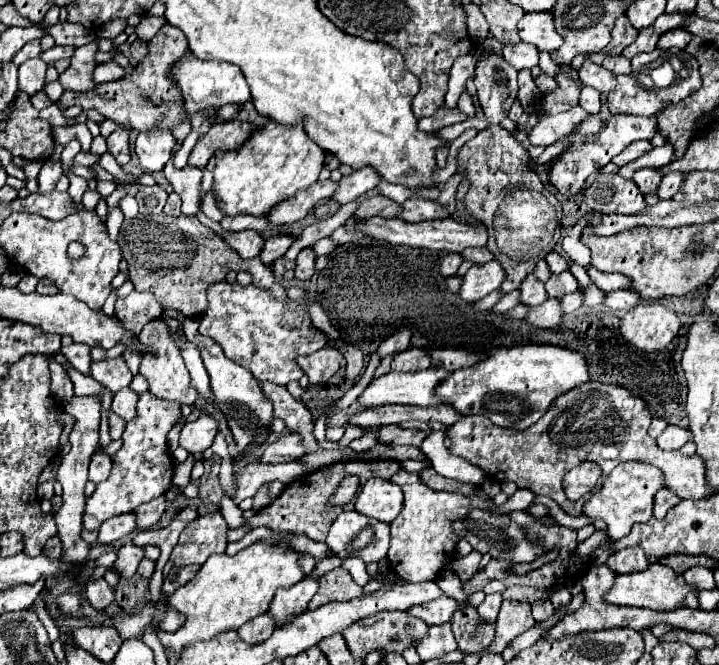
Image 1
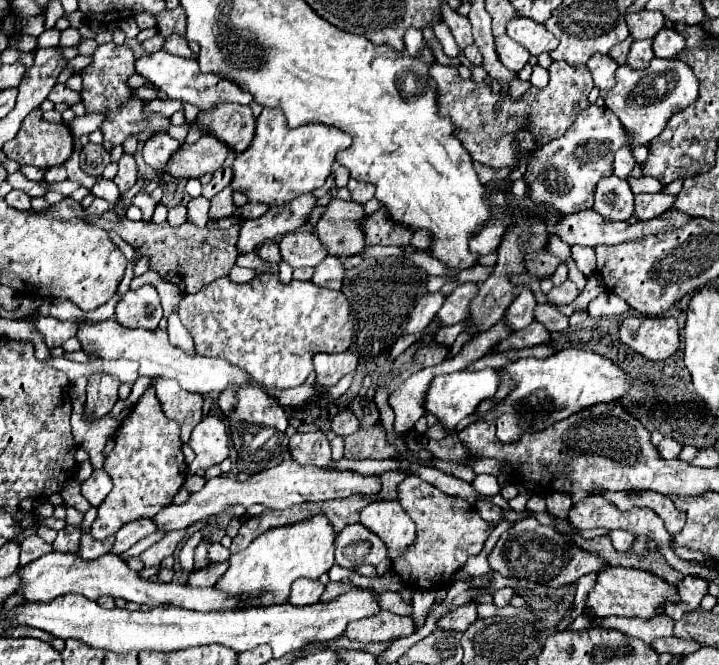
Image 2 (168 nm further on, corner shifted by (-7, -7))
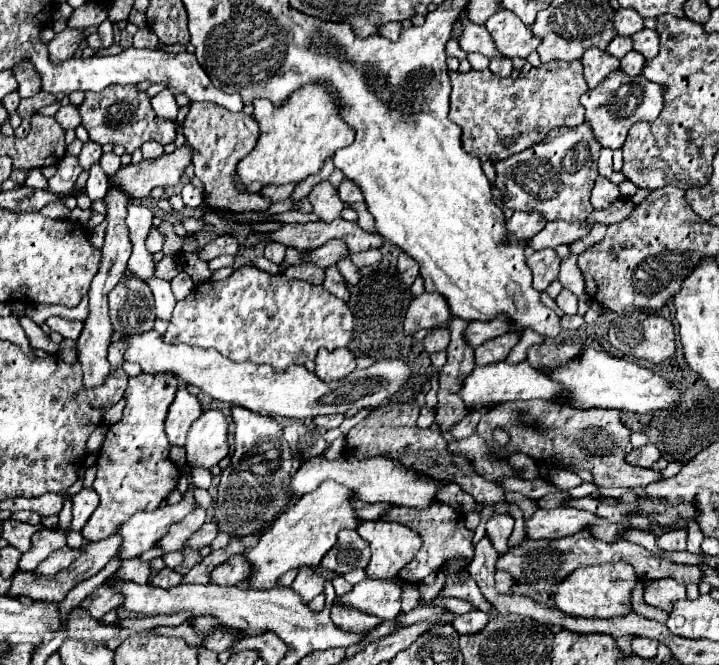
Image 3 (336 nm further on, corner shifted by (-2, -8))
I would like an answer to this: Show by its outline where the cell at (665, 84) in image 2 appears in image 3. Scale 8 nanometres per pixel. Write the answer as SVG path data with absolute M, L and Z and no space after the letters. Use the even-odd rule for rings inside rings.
M622 70L608 74L602 84L594 90L588 90L582 96L582 106L586 108L586 118L594 128L594 136L604 148L622 148L628 130L636 122L652 122L664 108L664 88L660 84L644 80L644 76L628 76Z

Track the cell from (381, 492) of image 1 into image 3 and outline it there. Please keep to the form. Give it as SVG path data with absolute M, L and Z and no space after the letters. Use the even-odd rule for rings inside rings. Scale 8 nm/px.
M360 520L358 534L370 542L372 558L366 566L370 578L394 578L420 550L420 536L396 522Z

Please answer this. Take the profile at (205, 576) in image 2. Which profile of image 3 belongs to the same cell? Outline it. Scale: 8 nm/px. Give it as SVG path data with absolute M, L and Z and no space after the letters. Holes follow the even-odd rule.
M232 556L232 560L226 560L220 564L220 568L212 570L212 582L220 586L234 586L250 576L250 564L242 556Z

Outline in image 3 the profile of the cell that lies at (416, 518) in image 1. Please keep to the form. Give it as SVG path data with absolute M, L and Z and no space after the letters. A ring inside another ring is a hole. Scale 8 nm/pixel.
M434 500L428 508L422 508L422 510L406 508L406 506L394 506L388 514L382 514L380 518L388 520L388 522L400 522L400 524L412 528L422 538L422 548L418 550L414 560L398 572L398 580L404 584L414 584L414 586L420 584L428 574L440 570L452 558L472 560L474 532L464 526L464 516L458 509Z

